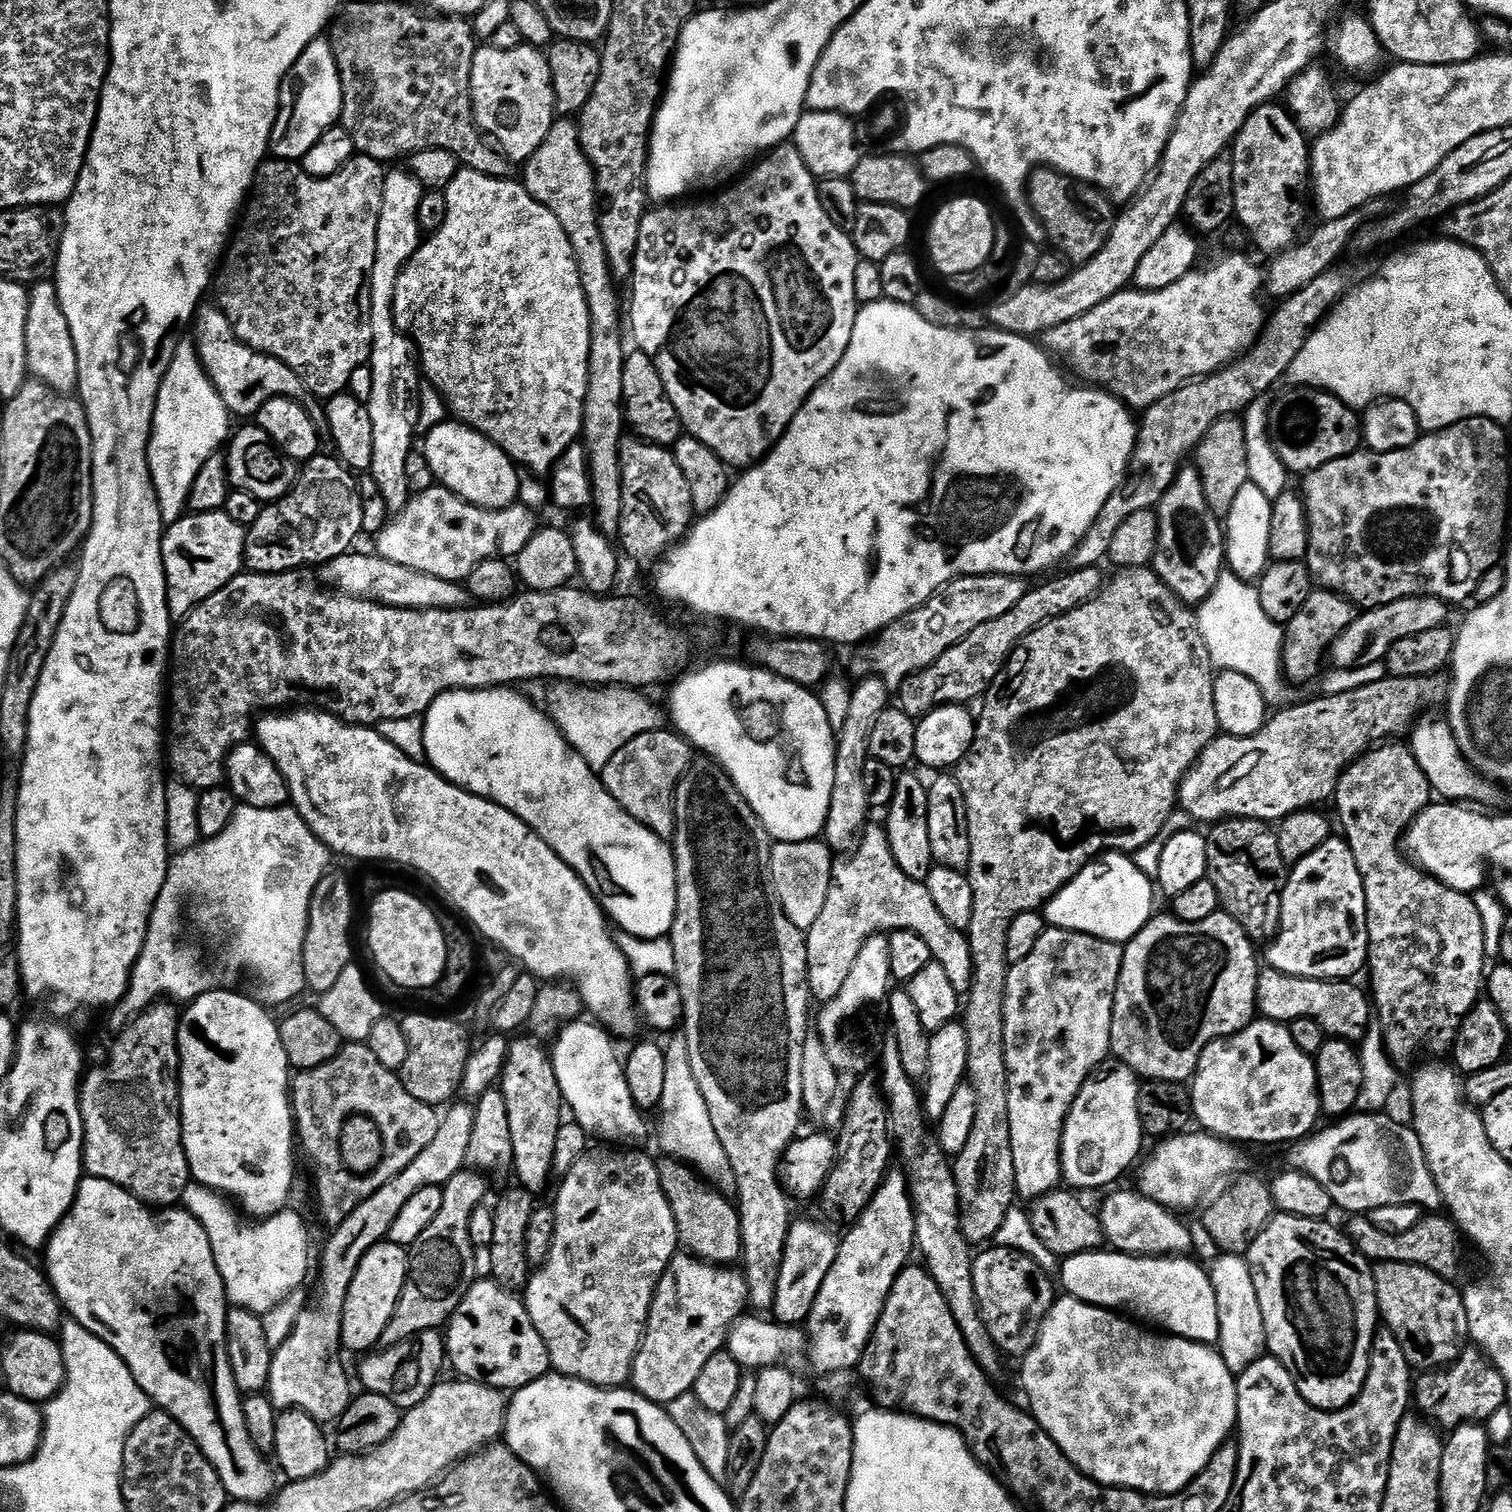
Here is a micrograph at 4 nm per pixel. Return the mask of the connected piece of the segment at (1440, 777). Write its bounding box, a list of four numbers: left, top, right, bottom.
[1410,714,1505,810]

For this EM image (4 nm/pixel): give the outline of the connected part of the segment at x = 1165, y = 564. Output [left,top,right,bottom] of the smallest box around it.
[1151,466,1226,606]

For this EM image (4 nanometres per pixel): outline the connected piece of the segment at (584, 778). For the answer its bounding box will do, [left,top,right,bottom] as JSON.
[423,686,676,940]

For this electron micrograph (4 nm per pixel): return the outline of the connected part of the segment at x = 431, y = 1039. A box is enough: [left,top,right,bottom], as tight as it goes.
[398,1012,470,1105]

